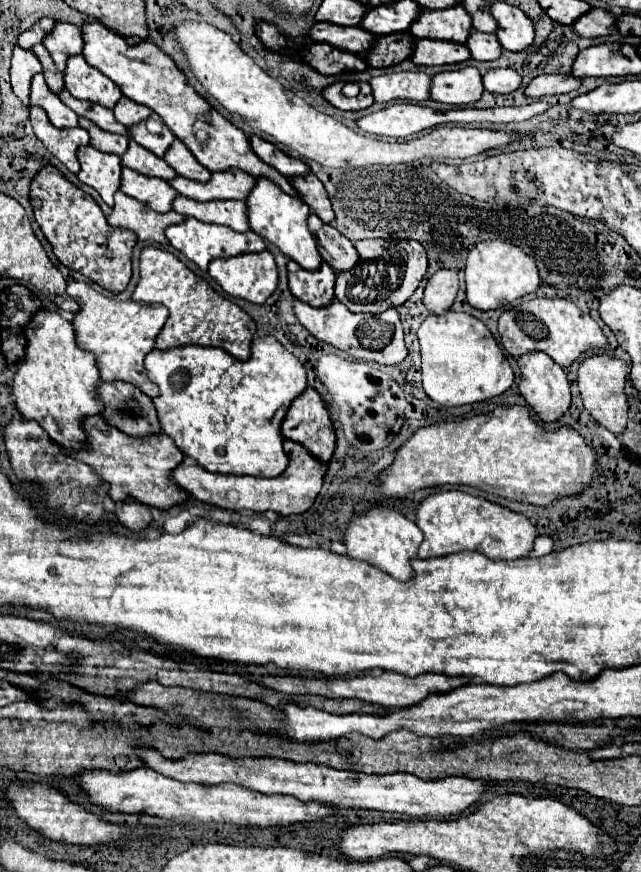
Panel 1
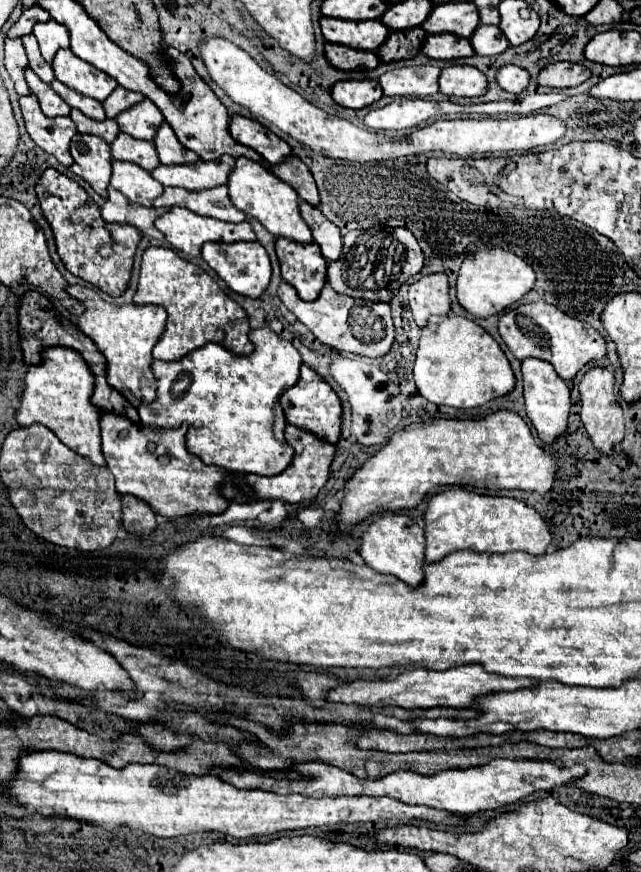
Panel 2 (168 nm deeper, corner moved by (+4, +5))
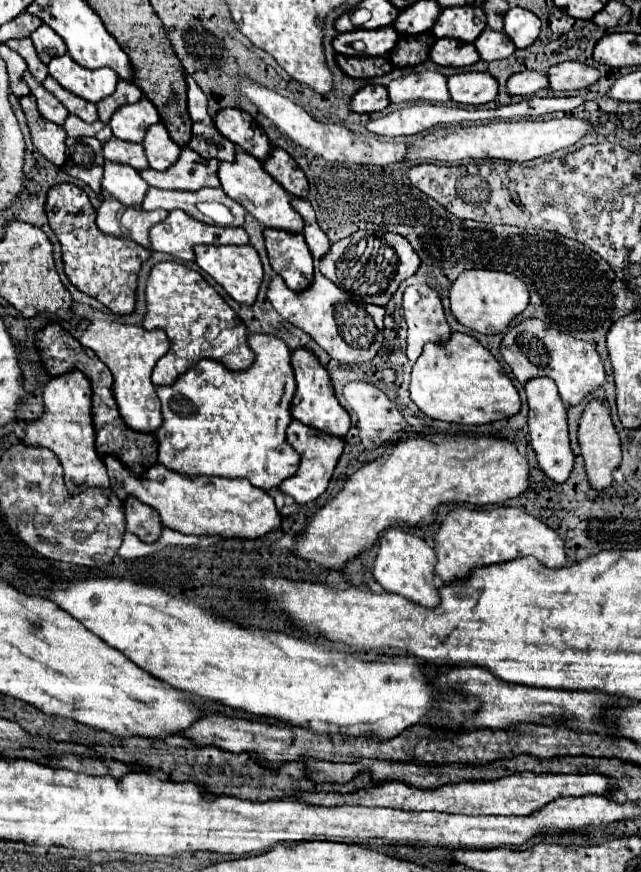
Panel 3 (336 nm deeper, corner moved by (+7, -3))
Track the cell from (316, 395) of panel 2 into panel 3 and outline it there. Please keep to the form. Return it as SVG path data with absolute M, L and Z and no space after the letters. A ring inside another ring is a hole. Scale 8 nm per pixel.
M294 350L292 352L292 368L294 368L294 376L296 376L296 384L298 390L292 398L292 418L326 434L336 434L340 438L344 438L348 434L350 428L350 416L348 412L338 404L336 396L334 396L334 388L332 382L328 378L328 372L324 370L324 366L316 360L316 356L308 350Z

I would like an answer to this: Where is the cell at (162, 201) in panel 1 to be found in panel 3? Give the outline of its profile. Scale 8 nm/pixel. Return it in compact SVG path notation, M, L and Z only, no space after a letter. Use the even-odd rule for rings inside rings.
M106 160L102 188L110 196L116 196L116 200L120 200L122 204L130 208L140 208L150 186L140 178L140 174L132 166L114 164Z

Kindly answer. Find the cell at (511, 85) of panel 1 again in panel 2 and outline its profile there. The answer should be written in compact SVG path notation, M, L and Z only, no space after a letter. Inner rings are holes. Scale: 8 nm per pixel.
M503 66L499 68L497 72L497 82L503 90L507 92L513 92L513 94L519 94L523 92L527 86L529 86L529 80L531 80L531 74L519 66Z

